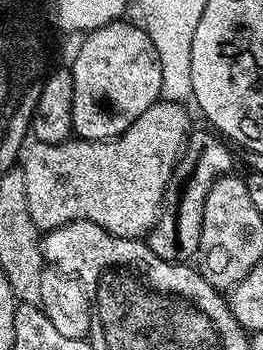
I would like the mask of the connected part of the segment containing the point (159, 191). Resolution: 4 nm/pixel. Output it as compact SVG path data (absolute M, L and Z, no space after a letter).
M158 100L146 111L142 111L139 119L128 127L122 135L112 137L109 141L69 139L60 143L42 143L38 140L33 140L31 143L25 144L22 154L22 168L24 178L26 179L26 203L30 207L30 219L34 219L34 223L41 231L60 229L62 226L69 225L75 221L89 221L98 227L102 227L106 232L115 237L147 238L149 231L154 228L156 220L158 220L162 210L165 208L166 200L164 201L164 192L167 191L168 184L173 184L176 162L179 161L180 155L183 153L184 146L187 145L190 136L188 113L184 108L185 106L179 101Z

